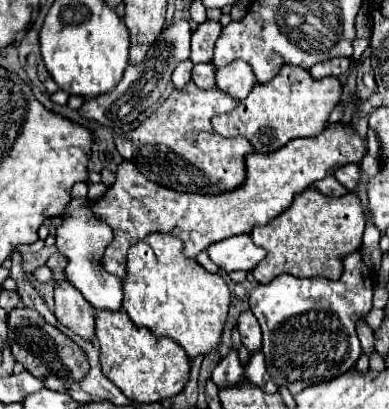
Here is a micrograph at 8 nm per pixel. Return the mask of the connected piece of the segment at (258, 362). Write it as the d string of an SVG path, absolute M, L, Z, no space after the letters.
M254 353L254 355L250 357L250 361L248 361L248 365L244 367L244 371L246 371L246 379L248 379L252 385L260 387L264 393L274 393L274 391L278 391L278 387L272 383L272 379L270 379L270 375L268 375L268 371L266 371L262 353Z

